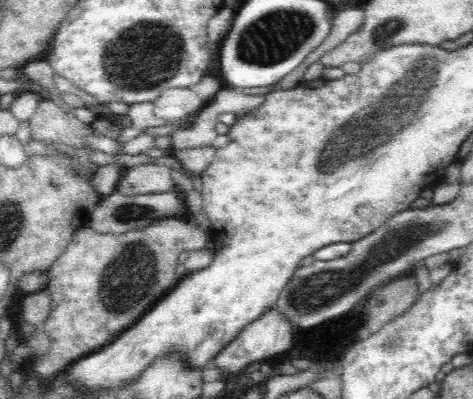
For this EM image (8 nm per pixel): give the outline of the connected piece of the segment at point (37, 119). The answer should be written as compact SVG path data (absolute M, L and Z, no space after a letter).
M43 98L36 109L36 113L29 119L29 127L31 129L32 139L37 139L46 145L52 147L53 143L64 143L64 145L71 145L74 147L83 147L89 149L83 142L86 136L97 134L92 129L90 124L81 122L72 114L71 111L66 113L62 111L62 106L58 109L58 104L54 103L50 99Z

